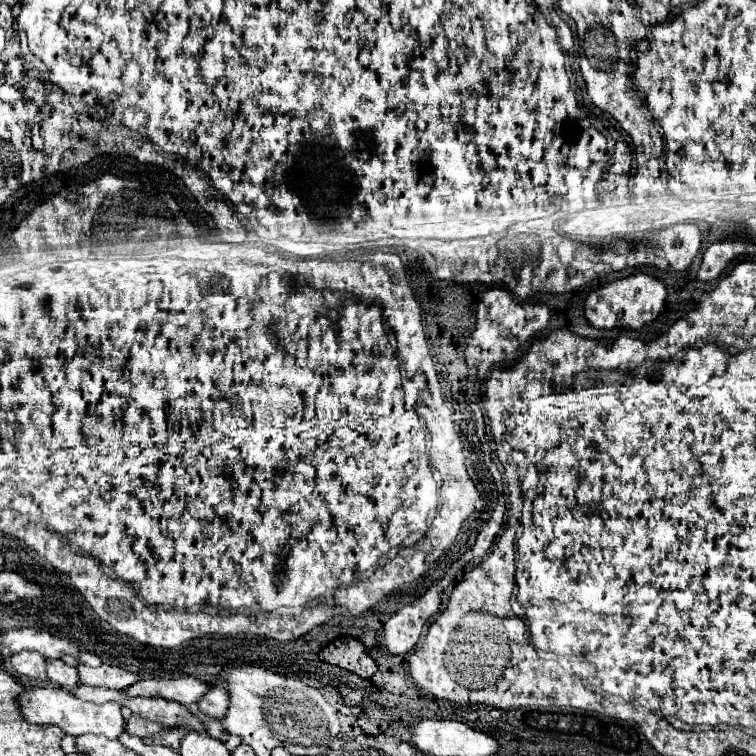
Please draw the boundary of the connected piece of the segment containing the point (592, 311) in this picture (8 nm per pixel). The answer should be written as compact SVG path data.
M632 274L628 278L616 280L604 288L590 292L584 304L584 314L588 322L596 328L616 328L616 326L630 326L634 330L652 324L666 308L668 288L654 276L648 274Z

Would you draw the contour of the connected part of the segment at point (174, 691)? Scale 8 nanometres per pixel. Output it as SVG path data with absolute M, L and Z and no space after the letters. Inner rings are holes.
M192 676L186 678L176 678L176 680L140 680L124 690L124 694L130 696L158 696L166 700L174 700L190 708L192 712L196 710L196 702L206 694L208 684L202 680L196 680Z

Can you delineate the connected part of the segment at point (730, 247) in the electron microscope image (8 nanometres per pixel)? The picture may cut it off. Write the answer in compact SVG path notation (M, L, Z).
M716 242L704 252L702 266L698 270L698 278L702 282L712 282L716 280L724 268L730 264L737 256L746 252L744 243L730 244L730 242Z

